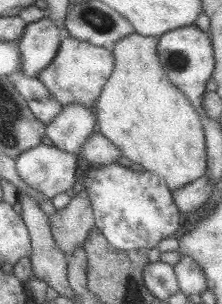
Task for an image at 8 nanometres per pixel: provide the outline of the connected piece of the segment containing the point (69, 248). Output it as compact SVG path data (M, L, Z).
M85 189L72 197L63 209L49 215L50 229L56 236L56 245L70 257L87 240L95 226L93 207Z

